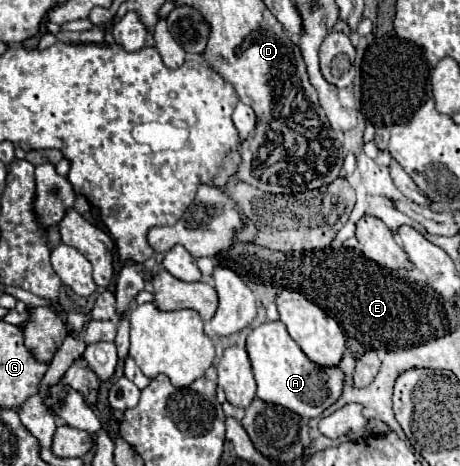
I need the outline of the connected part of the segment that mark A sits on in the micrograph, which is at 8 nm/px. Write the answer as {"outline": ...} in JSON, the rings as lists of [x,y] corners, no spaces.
{"outline":[[[267,321],[247,337],[247,353],[257,381],[257,397],[265,403],[289,407],[331,407],[343,393],[345,373],[339,367],[319,367],[289,337],[281,321]]]}

